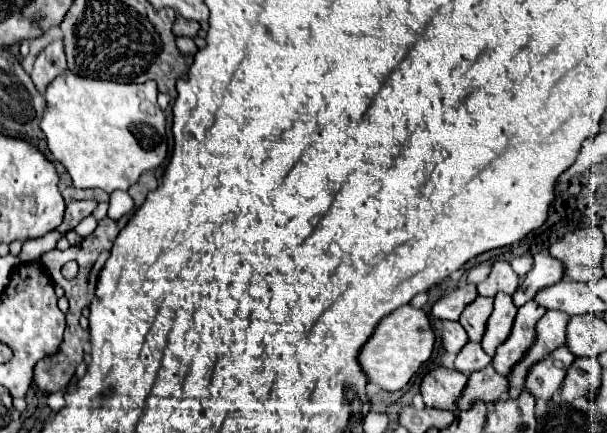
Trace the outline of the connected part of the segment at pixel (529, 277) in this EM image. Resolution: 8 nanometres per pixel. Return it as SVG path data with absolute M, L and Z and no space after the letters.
M538 253L534 255L534 267L526 273L522 285L518 287L518 291L512 295L514 299L514 305L516 307L522 307L526 301L534 299L534 295L544 289L544 287L550 287L554 285L556 281L560 281L564 277L562 273L564 265L550 257L550 255L544 255L544 253Z

